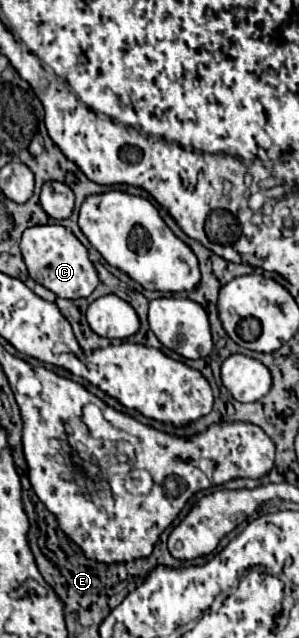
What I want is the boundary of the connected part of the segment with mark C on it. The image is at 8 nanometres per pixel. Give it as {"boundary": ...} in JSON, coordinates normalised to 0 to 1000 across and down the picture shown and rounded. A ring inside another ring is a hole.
{"boundary":[[[117,353],[77,362],[70,371],[70,400],[90,415],[97,431],[130,440],[144,450],[171,453],[191,466],[264,469],[298,466],[331,444],[324,425],[298,409],[284,384],[211,353]]]}

